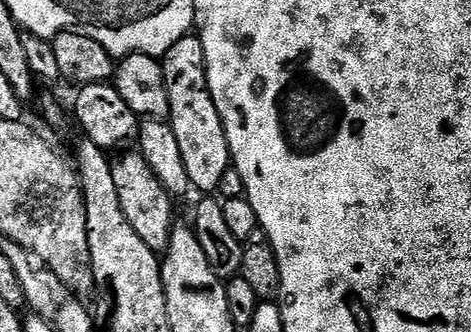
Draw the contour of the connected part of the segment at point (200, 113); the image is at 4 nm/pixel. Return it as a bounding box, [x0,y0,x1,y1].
[161,33,232,193]

